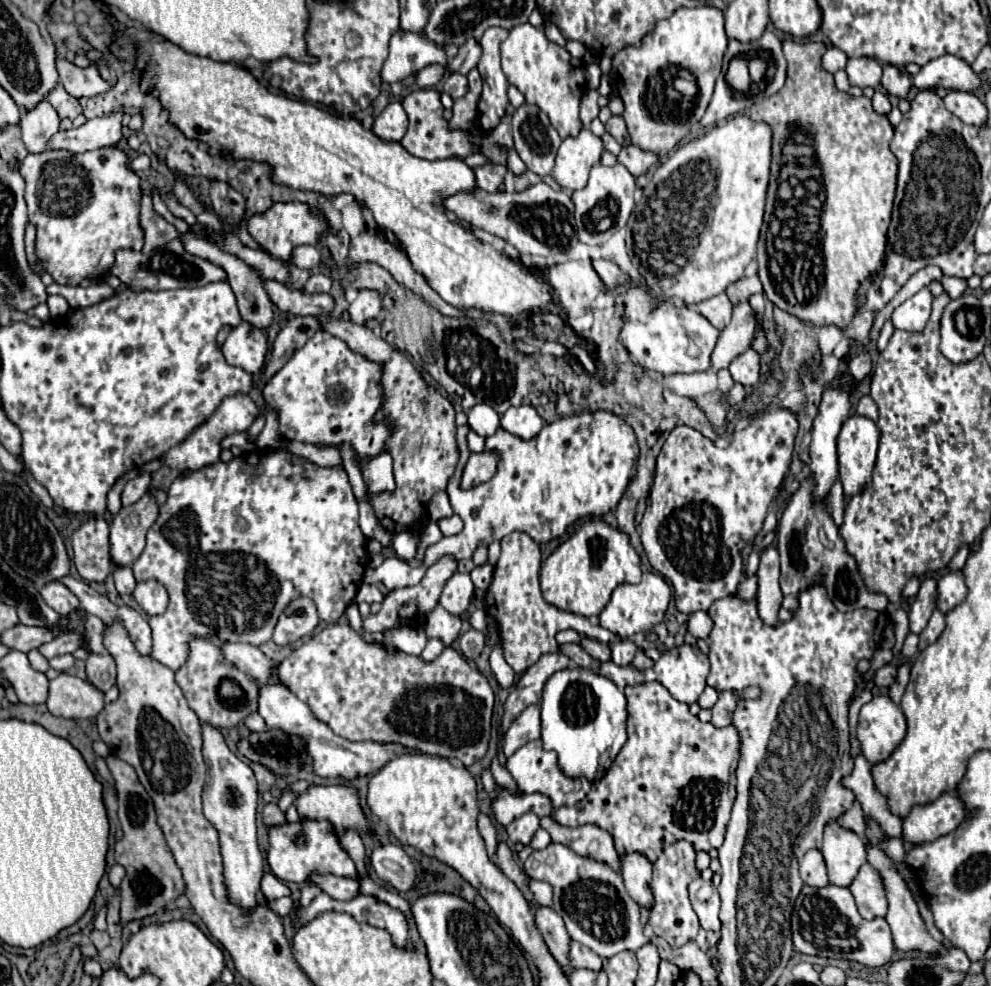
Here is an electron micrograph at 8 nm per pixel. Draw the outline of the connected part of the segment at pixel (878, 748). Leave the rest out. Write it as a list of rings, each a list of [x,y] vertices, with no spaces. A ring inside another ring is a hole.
[[[887,694],[873,696],[871,702],[861,706],[857,738],[871,764],[885,760],[901,744],[905,730],[905,716]]]

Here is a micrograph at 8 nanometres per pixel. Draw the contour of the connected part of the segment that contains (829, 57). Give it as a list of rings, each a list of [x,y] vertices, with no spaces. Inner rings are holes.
[[[829,46],[827,52],[825,52],[825,56],[823,56],[823,68],[825,68],[827,72],[835,74],[837,70],[845,68],[845,64],[847,64],[847,54],[841,52],[841,50],[835,48],[835,46]]]

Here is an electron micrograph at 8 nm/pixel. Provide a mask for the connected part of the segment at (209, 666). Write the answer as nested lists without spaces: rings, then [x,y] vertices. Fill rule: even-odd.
[[[197,638],[191,642],[189,660],[175,672],[175,682],[183,690],[189,708],[205,722],[221,728],[235,728],[243,722],[245,716],[257,712],[259,688],[253,678],[245,672],[239,672],[235,664],[231,664],[223,652],[219,652],[219,644],[207,638]],[[217,688],[217,692],[215,692]]]

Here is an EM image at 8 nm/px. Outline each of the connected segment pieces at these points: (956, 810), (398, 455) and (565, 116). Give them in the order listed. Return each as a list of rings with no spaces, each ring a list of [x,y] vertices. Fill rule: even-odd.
[[[947,792],[935,802],[925,806],[915,806],[911,814],[903,820],[903,838],[905,842],[931,842],[947,832],[953,832],[967,816],[959,792]]]
[[[329,316],[321,318],[321,326],[329,334],[341,338],[353,352],[359,352],[361,356],[367,356],[367,360],[381,366],[381,408],[383,420],[391,426],[387,452],[391,452],[393,458],[395,492],[383,492],[383,496],[367,496],[367,502],[371,504],[379,524],[391,534],[409,532],[411,528],[407,528],[407,524],[411,524],[411,520],[419,520],[425,526],[429,500],[437,490],[447,488],[447,482],[453,476],[459,460],[453,404],[425,382],[425,378],[401,350],[393,348],[381,336],[375,336],[371,328],[355,326],[349,320],[339,318],[329,320]]]
[[[525,22],[511,28],[507,42],[501,44],[501,64],[509,84],[517,86],[529,104],[537,104],[543,112],[547,112],[561,138],[573,136],[581,130],[579,102],[587,88],[581,60],[573,58],[565,48],[547,40],[541,28]]]

